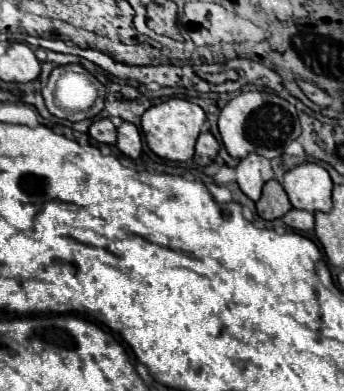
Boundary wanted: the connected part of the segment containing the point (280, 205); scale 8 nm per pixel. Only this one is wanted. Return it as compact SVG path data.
M269 180L263 186L263 196L257 202L257 214L265 220L277 220L277 218L283 218L291 208L293 206L283 186L277 180Z

